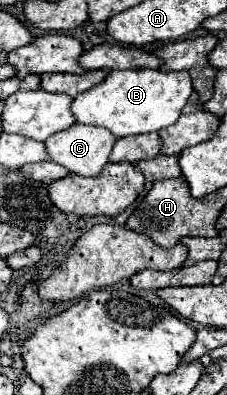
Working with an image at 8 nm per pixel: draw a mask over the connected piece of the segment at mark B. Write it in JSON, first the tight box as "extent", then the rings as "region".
{"extent":[71,69,193,137],"region":[[[157,69],[111,71],[95,89],[79,93],[71,103],[71,113],[77,123],[109,129],[115,137],[129,137],[159,131],[179,119],[189,95],[193,93],[191,77],[185,71],[161,73]]]}

